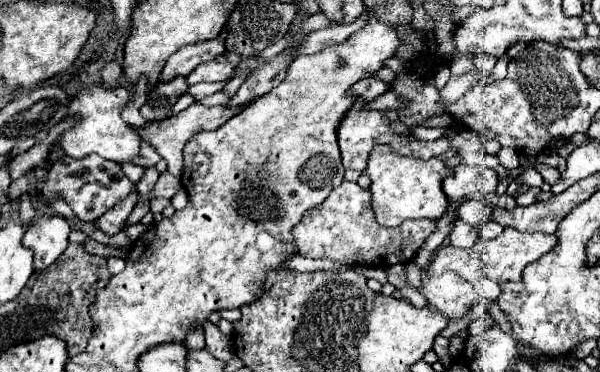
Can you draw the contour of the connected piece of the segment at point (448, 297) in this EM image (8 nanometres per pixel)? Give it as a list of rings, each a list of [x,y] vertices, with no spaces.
[[[446,271],[442,275],[422,273],[424,299],[450,319],[460,319],[474,303],[474,289],[468,281],[460,279],[456,273]]]

